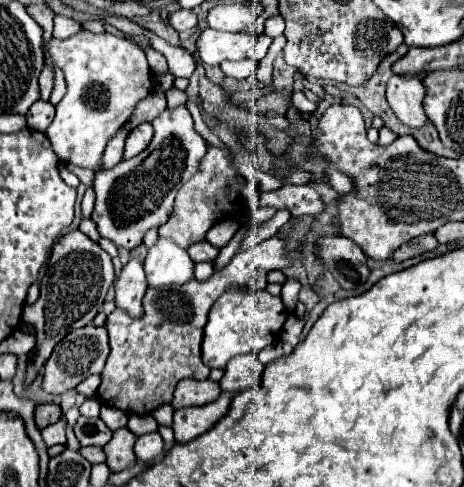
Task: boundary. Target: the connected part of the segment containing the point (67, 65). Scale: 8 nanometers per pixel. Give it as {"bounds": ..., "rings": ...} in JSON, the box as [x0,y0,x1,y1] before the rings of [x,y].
{"bounds":[47,28,153,172],"rings":[[[81,28],[67,40],[51,38],[47,44],[49,56],[67,80],[67,94],[57,104],[53,124],[47,128],[47,138],[53,152],[79,168],[101,172],[101,158],[107,142],[129,120],[135,104],[151,94],[153,74],[141,48],[113,34],[101,36]]]}

